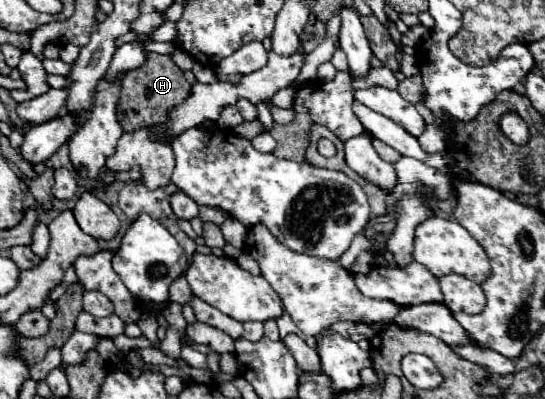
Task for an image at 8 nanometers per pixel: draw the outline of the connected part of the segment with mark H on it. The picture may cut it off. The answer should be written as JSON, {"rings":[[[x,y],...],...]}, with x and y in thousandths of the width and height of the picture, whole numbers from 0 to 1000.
{"rings":[[[273,133],[266,138],[266,158],[251,173],[240,173],[222,208],[222,233],[218,233],[218,258],[215,258],[215,298],[226,318],[229,333],[255,328],[262,318],[273,318],[288,303],[303,298],[303,283],[310,268],[321,258],[332,258],[343,243],[343,228],[350,213],[339,203],[336,178],[321,168],[310,138],[292,138],[292,133]]]}

